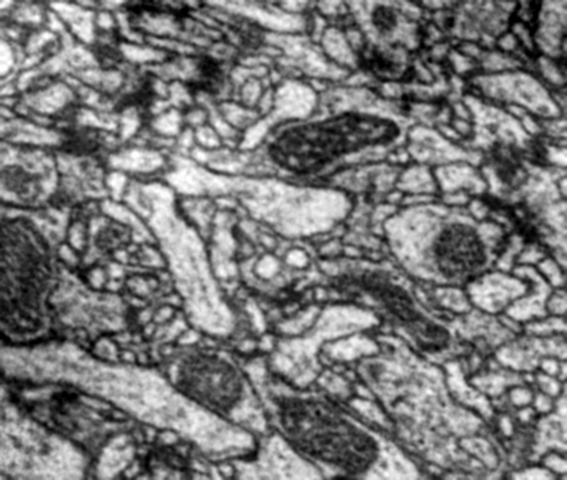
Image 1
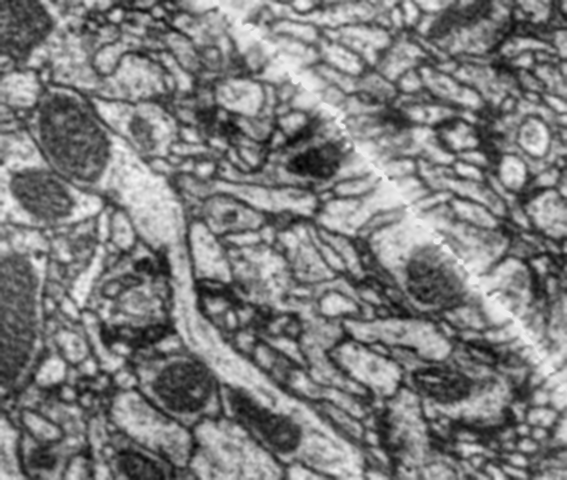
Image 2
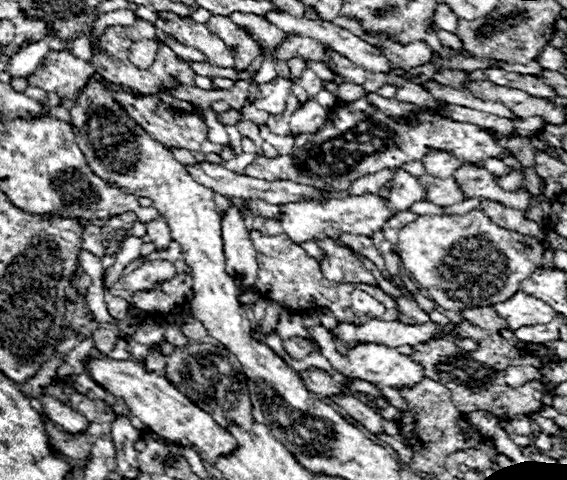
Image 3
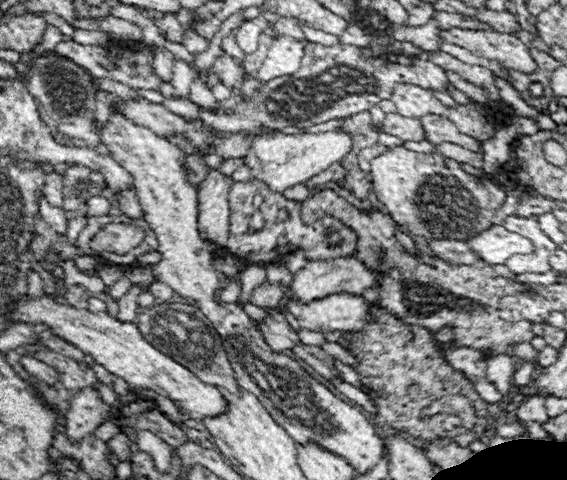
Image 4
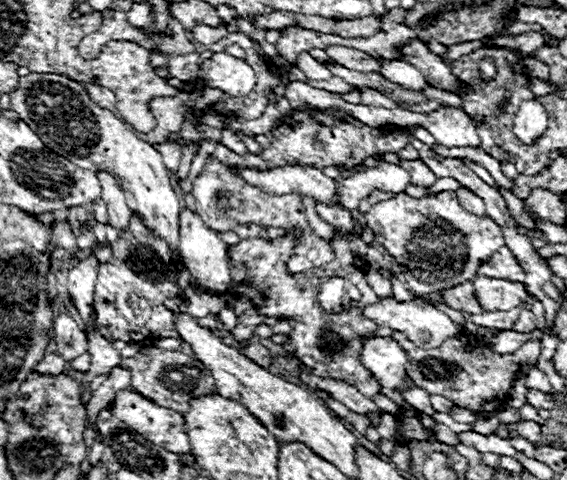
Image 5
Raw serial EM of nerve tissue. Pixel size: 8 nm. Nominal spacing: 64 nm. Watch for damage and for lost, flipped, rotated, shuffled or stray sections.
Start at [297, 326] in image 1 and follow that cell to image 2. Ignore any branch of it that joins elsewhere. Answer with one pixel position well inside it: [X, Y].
[265, 357]

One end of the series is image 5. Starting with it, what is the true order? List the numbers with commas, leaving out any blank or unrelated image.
5, 2, 3, 4, 1

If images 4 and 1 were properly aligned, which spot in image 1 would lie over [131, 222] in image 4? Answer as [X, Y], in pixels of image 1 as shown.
[149, 266]

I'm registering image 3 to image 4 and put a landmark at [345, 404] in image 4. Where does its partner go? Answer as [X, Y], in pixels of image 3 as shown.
[375, 447]

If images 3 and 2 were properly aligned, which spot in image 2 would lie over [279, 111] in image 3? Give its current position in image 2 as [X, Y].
[254, 113]

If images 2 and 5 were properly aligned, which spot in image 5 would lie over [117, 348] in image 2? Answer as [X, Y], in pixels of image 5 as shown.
[117, 343]

